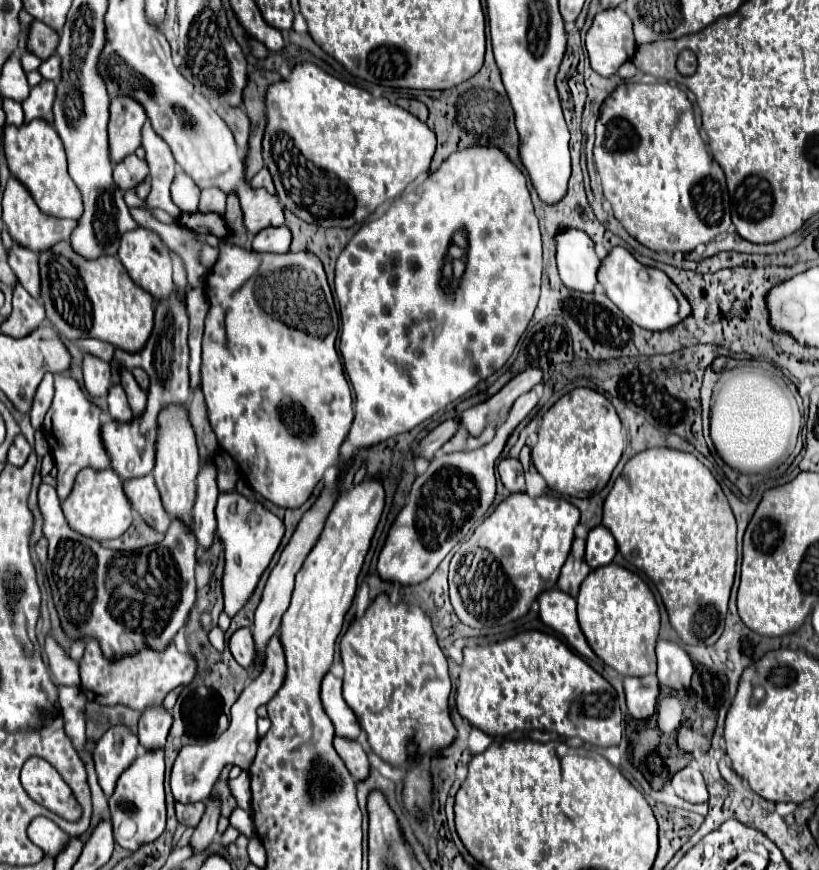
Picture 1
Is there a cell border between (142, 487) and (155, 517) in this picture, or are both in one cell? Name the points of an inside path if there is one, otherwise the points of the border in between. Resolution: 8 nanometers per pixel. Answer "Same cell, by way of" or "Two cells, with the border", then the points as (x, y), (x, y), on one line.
Same cell, by way of (145, 494)

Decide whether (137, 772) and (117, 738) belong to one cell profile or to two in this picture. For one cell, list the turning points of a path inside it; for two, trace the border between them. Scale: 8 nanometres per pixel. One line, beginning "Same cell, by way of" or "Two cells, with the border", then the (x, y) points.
Two cells, with the border (108, 797), (112, 796), (112, 793), (116, 788), (117, 780), (121, 777), (121, 774), (133, 763), (133, 760), (137, 759), (139, 750)

